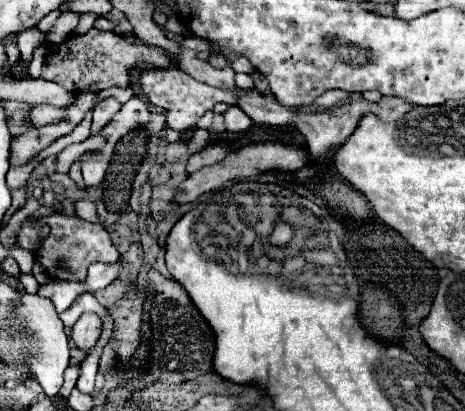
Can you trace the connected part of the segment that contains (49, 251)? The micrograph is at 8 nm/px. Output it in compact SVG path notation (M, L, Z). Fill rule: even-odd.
M55 212L51 216L45 216L39 220L39 224L47 224L51 228L51 234L47 234L37 250L35 260L41 264L41 268L49 274L53 280L73 280L73 282L85 282L87 266L91 262L117 262L119 250L111 244L107 230L101 224L91 224L79 216L67 216L61 212Z

